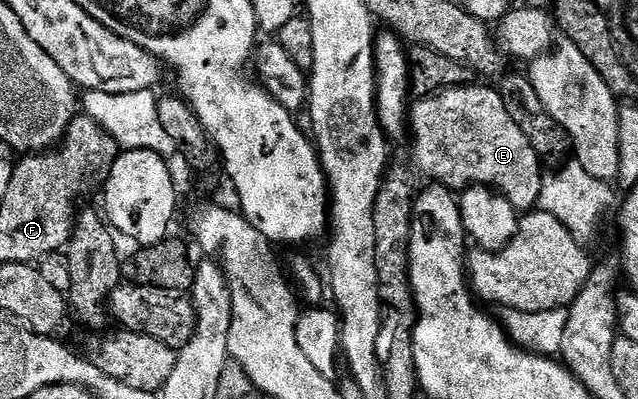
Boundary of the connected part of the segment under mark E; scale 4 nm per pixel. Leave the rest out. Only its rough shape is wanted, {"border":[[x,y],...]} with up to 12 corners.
{"border":[[497,88],[408,109],[414,165],[537,206],[544,166]]}

